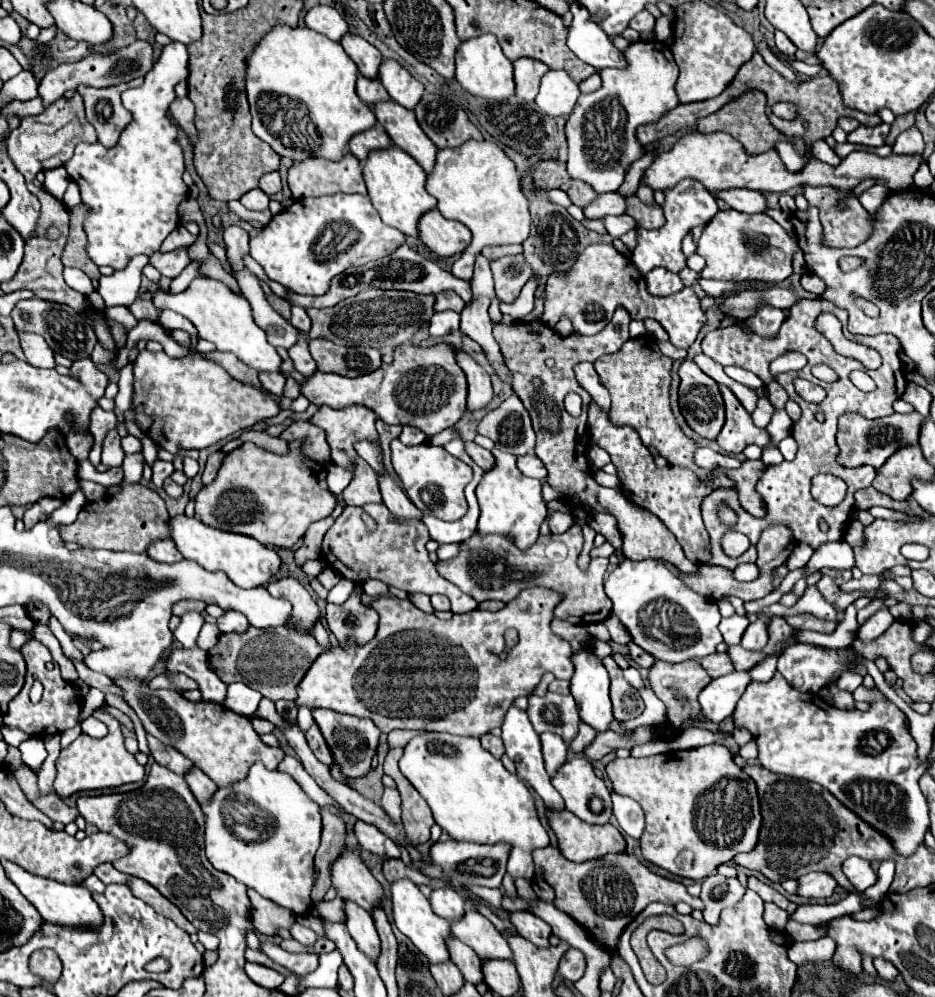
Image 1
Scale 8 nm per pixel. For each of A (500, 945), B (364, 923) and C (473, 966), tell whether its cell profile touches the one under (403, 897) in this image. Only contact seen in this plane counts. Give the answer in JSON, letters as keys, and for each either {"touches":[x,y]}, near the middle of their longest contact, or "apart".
{"A":{"touches":[450,928]},"B":"apart","C":{"touches":[446,946]}}

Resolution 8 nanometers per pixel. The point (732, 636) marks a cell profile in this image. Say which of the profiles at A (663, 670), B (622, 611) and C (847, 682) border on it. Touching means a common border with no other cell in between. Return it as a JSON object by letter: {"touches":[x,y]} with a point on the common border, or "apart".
{"A":"apart","B":{"touches":[719,630]},"C":"apart"}

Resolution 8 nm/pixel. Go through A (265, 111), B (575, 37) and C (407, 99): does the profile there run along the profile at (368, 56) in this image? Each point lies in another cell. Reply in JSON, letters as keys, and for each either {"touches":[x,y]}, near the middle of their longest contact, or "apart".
{"A":{"touches":[348,56]},"B":"apart","C":{"touches":[379,68]}}

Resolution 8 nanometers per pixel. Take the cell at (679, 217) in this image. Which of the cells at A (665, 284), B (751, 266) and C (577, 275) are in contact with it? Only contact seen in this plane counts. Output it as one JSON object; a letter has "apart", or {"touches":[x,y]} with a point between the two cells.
{"A":{"touches":[664,268]},"B":{"touches":[712,217]},"C":{"touches":[636,267]}}

